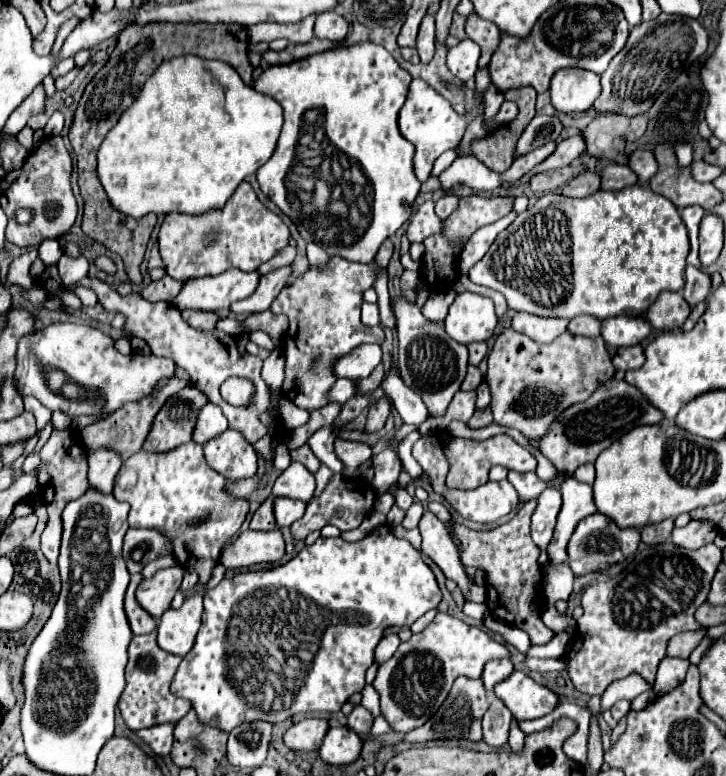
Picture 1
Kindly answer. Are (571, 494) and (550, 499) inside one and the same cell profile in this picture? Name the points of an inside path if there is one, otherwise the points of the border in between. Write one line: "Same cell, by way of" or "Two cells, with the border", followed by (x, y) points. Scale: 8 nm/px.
Two cells, with the border (549, 560), (548, 545), (552, 540), (555, 531), (555, 526), (557, 523), (557, 516), (562, 506), (562, 494), (559, 488)

